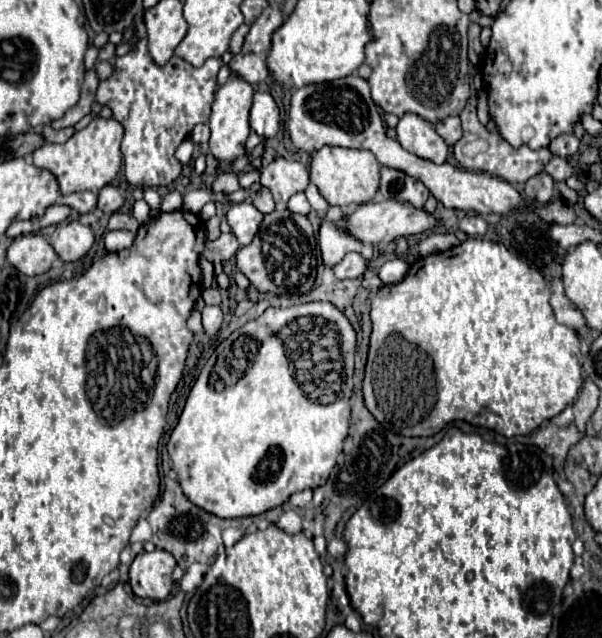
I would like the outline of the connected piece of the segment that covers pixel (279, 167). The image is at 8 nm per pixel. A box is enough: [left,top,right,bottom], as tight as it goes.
[260,157,310,209]

